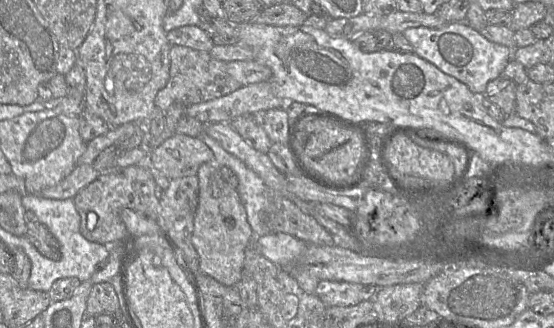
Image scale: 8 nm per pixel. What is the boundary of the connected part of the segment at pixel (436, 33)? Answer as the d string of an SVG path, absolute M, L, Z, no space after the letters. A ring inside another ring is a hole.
M448 23L442 28L408 28L403 35L413 47L413 53L434 64L438 69L464 83L473 94L483 94L487 84L502 75L508 62L513 59L513 50L493 43L471 28L467 23Z

